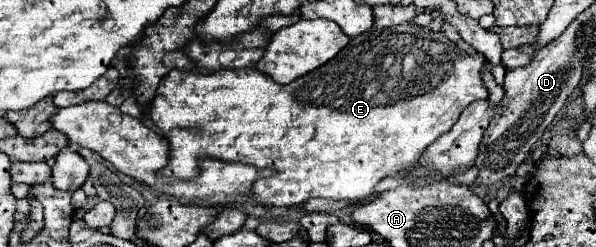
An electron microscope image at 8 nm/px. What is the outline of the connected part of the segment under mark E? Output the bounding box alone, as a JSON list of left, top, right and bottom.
[145,23,489,207]

